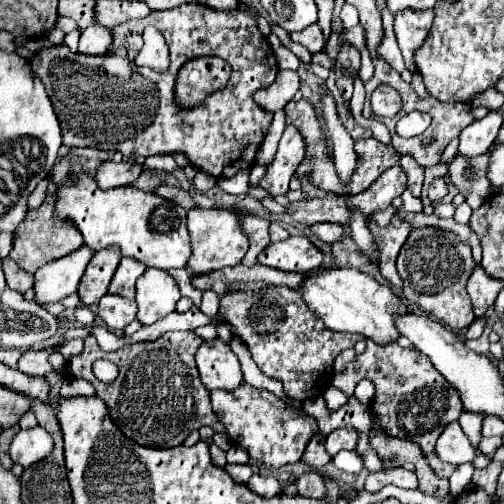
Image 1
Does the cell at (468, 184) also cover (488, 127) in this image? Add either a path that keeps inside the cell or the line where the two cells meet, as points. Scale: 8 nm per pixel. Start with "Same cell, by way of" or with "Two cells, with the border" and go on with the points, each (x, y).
Two cells, with the border (455, 159), (473, 160), (476, 157), (484, 156), (486, 153), (489, 153)

